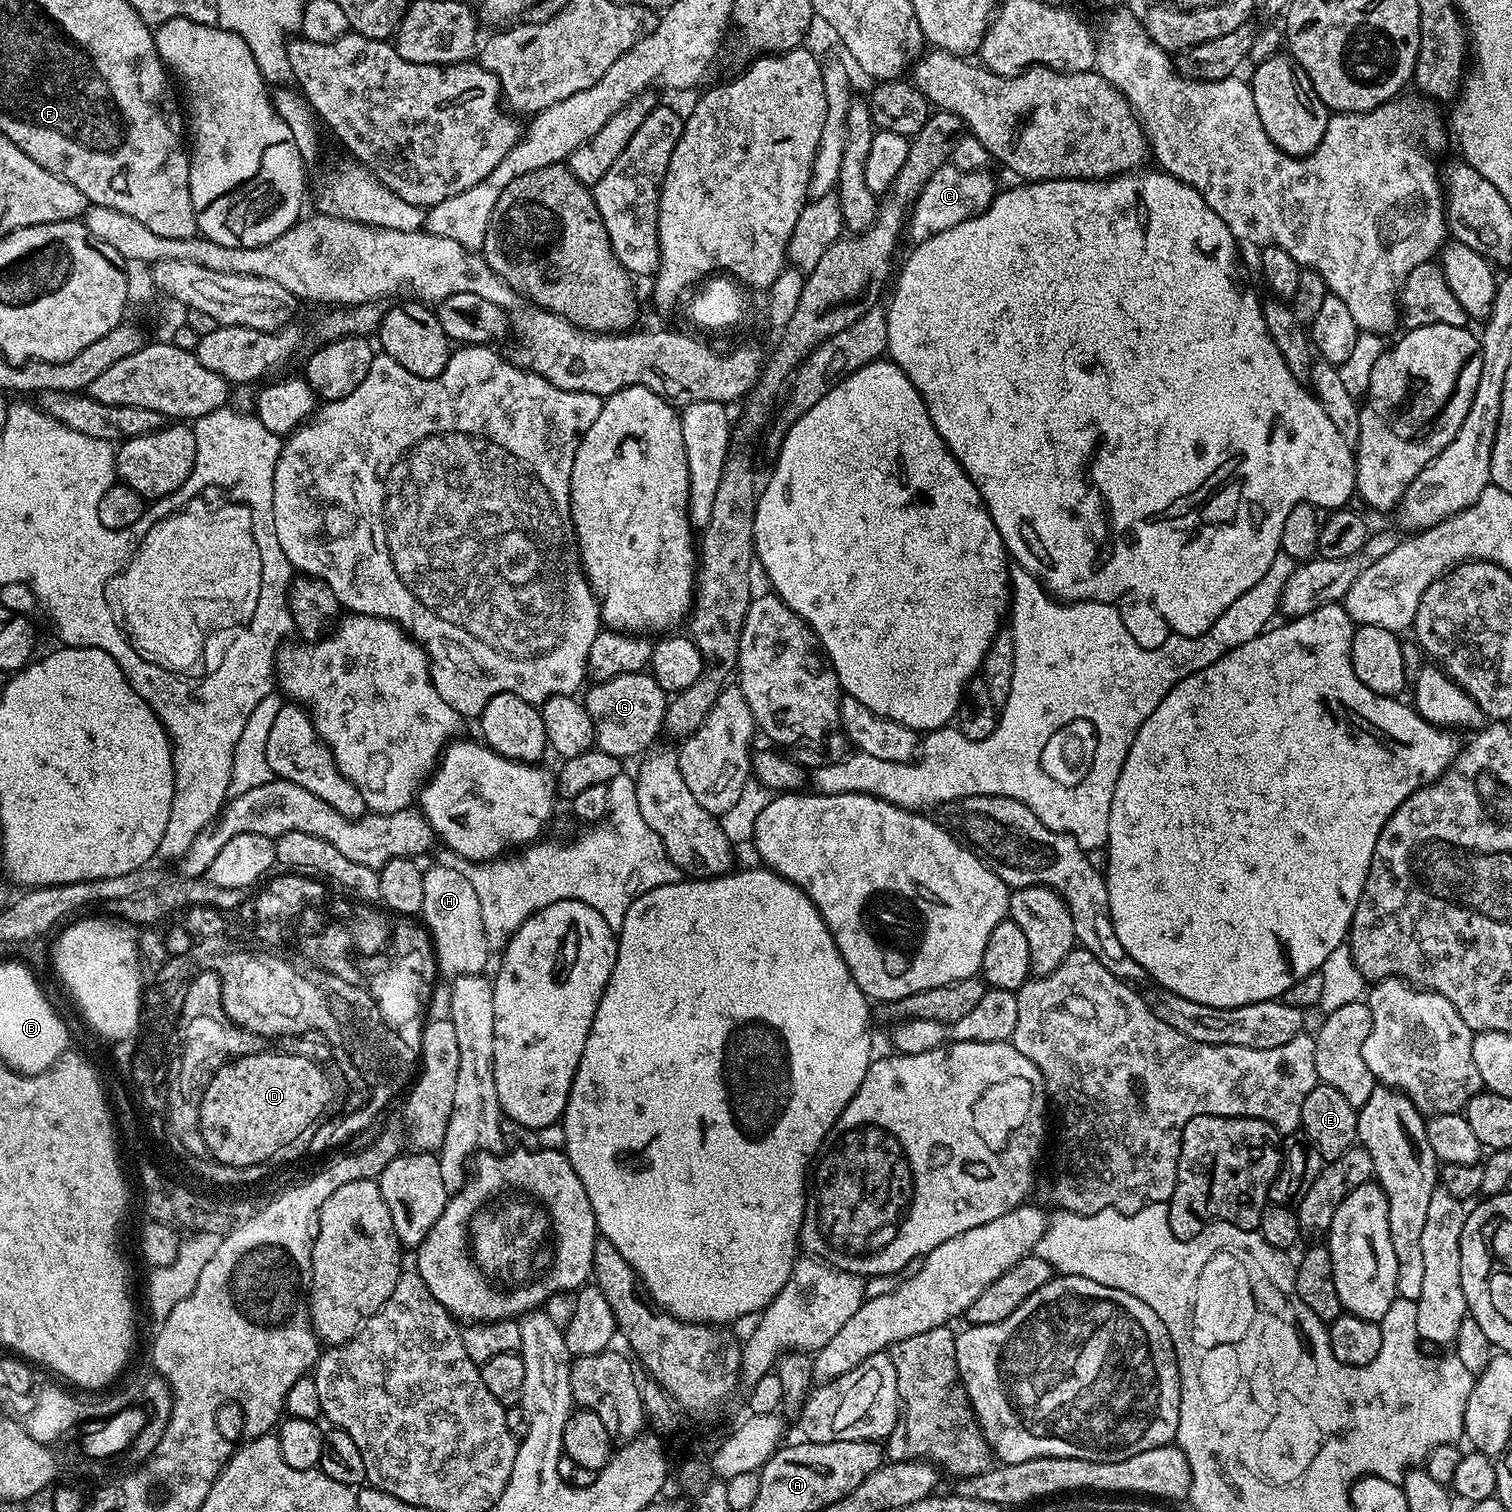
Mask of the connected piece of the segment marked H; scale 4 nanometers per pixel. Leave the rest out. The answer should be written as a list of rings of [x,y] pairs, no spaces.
[[[433,863],[432,869],[424,872],[424,910],[422,913],[423,923],[426,925],[432,943],[436,949],[436,962],[441,973],[448,978],[458,976],[478,976],[485,971],[490,953],[486,946],[486,934],[482,930],[482,914],[478,910],[477,895],[462,875],[455,870],[446,869],[445,866]]]

